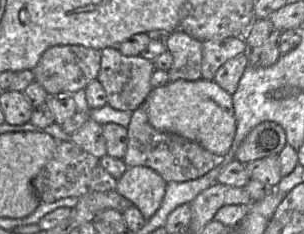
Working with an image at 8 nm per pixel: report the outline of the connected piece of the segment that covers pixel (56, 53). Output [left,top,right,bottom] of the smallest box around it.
[32,45,101,95]

